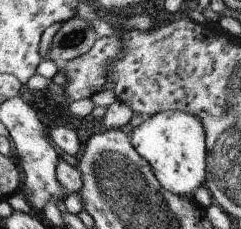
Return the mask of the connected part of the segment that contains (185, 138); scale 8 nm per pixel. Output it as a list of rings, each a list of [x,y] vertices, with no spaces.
[[[165,111],[162,113],[154,114],[149,118],[145,118],[144,121],[137,127],[132,130],[131,142],[135,147],[135,150],[152,166],[153,172],[157,177],[157,180],[160,182],[160,185],[164,189],[171,191],[173,194],[178,194],[179,196],[187,195],[191,196],[192,192],[195,189],[198,189],[201,185],[204,184],[205,175],[206,175],[206,158],[207,158],[207,149],[206,149],[206,130],[204,129],[203,123],[200,121],[199,117],[196,117],[194,114],[185,112],[185,111]]]

